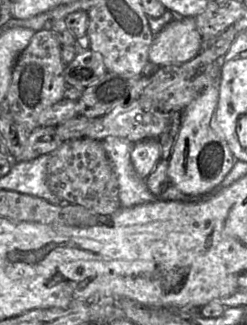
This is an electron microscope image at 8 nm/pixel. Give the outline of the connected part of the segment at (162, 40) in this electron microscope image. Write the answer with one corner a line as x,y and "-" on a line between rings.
177,17
154,36
148,59
158,66
182,64
201,51
202,40
194,17

